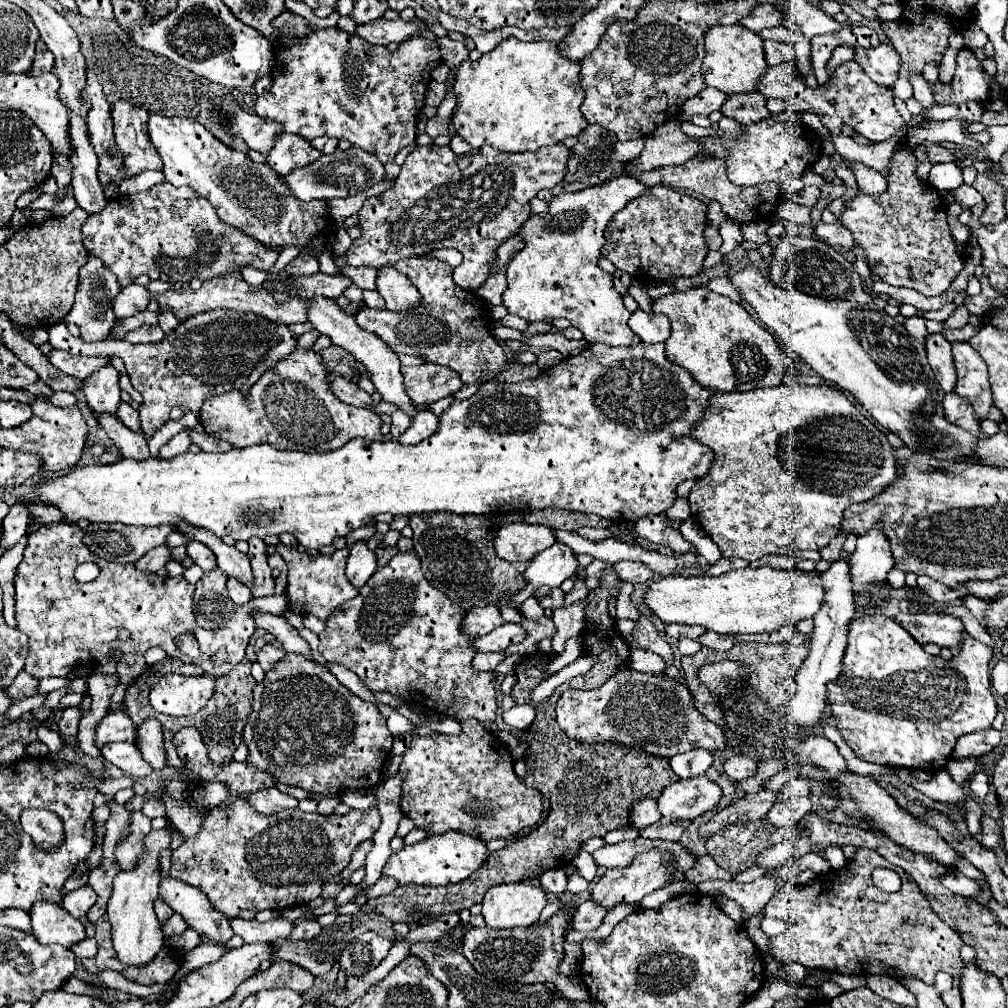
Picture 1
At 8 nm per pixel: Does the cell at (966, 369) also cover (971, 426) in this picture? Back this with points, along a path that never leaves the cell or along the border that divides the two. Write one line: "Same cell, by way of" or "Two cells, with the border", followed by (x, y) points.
Two cells, with the border (954, 391), (956, 392), (956, 394), (966, 397), (970, 401), (971, 407), (974, 407), (976, 414), (979, 416), (979, 419), (981, 419)

